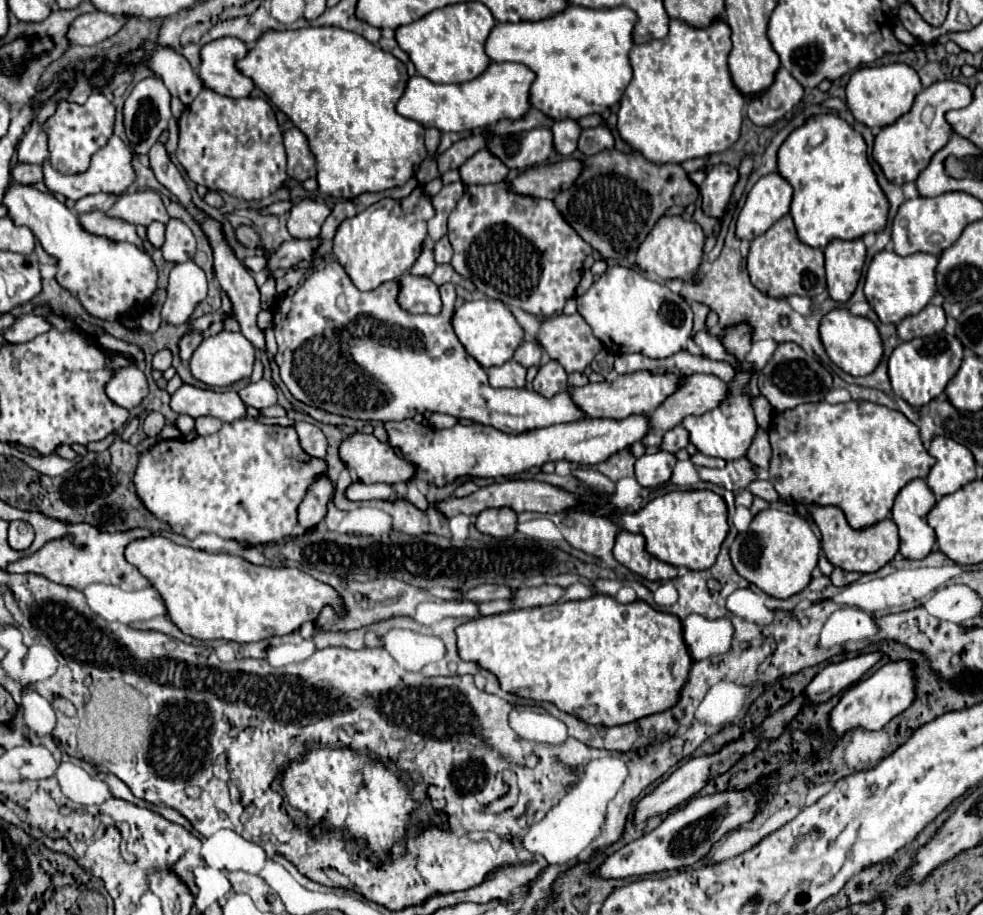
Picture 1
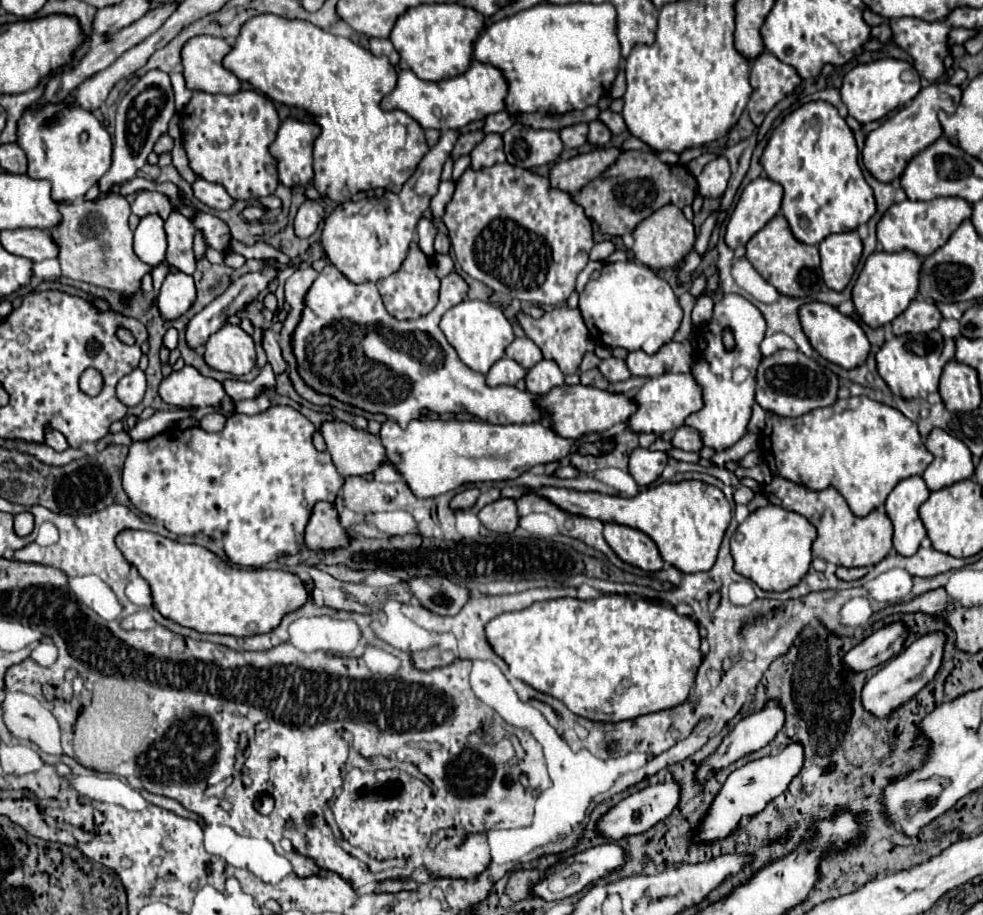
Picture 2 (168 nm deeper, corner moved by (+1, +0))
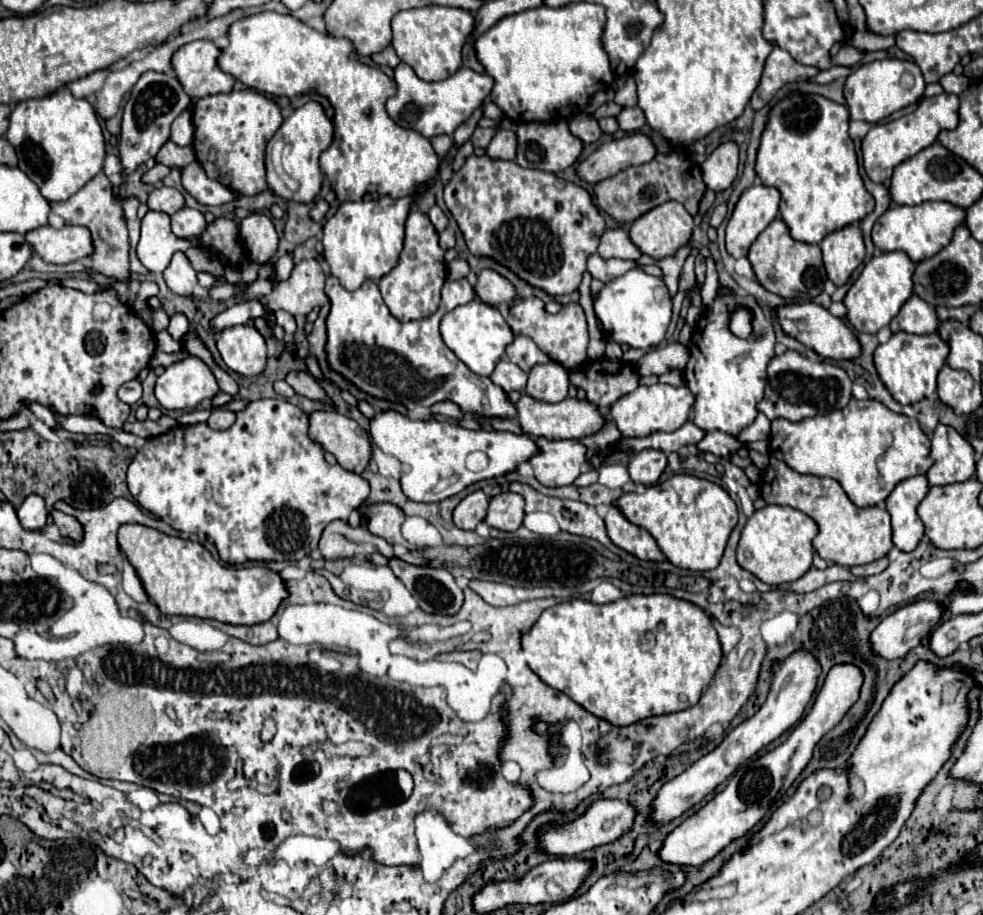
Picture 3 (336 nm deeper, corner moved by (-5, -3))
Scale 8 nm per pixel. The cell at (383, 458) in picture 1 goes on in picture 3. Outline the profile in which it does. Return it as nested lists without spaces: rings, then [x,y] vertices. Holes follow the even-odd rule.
[[[319,410],[319,412],[313,412],[309,416],[309,436],[319,442],[323,446],[323,450],[331,452],[339,466],[349,470],[349,472],[355,472],[355,474],[361,474],[367,470],[369,466],[369,460],[371,460],[371,440],[369,440],[369,434],[353,420],[353,418],[347,418],[347,416],[341,416],[337,414],[335,410]]]

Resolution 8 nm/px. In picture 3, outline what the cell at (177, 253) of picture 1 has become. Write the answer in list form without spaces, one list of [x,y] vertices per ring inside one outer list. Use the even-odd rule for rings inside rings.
[[[181,208],[171,216],[171,228],[179,238],[197,238],[207,230],[207,222],[199,210]]]

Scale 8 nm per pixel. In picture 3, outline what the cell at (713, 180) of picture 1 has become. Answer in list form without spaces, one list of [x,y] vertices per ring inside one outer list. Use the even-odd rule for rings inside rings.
[[[735,142],[721,144],[715,152],[711,152],[709,158],[701,164],[707,188],[711,188],[713,192],[727,190],[737,178],[737,162],[739,162],[739,148]]]

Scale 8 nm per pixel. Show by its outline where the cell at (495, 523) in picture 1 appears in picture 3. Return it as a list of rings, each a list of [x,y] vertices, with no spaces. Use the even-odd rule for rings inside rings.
[[[501,492],[489,502],[485,522],[503,532],[515,532],[523,524],[525,500],[513,492]]]

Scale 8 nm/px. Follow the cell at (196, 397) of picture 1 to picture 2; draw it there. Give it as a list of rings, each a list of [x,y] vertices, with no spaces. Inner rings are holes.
[[[185,365],[183,369],[163,377],[163,381],[159,383],[159,395],[165,403],[179,409],[191,407],[217,409],[225,397],[225,389],[219,381],[203,377],[195,367]]]

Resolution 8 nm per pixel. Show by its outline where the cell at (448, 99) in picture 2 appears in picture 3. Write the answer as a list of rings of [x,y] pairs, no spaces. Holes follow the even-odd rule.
[[[399,64],[395,68],[395,82],[397,82],[397,94],[387,100],[385,108],[389,116],[401,124],[403,128],[411,128],[421,132],[425,138],[447,134],[451,136],[459,124],[463,124],[481,104],[489,98],[493,90],[493,78],[489,74],[479,74],[471,68],[459,68],[453,76],[441,82],[425,82],[417,78],[411,66]]]

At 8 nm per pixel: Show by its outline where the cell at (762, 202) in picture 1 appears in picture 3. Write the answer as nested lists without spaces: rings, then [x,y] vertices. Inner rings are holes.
[[[755,184],[741,194],[727,222],[727,252],[733,258],[747,256],[755,238],[779,214],[779,202],[781,192],[773,186]]]

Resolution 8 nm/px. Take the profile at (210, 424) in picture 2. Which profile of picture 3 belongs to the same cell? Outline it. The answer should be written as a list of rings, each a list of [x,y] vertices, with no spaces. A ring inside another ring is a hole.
[[[213,410],[207,420],[209,428],[213,430],[227,430],[233,426],[233,422],[235,422],[235,414],[229,410]]]

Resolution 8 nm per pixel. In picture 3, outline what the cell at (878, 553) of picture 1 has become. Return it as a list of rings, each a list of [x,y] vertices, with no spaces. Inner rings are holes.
[[[771,458],[769,464],[771,464],[769,470],[763,472],[759,480],[763,500],[767,504],[791,506],[811,516],[819,526],[819,534],[813,540],[813,548],[823,560],[851,568],[851,566],[875,562],[889,554],[889,550],[893,548],[893,540],[891,540],[893,528],[891,528],[891,516],[885,508],[879,506],[857,508],[847,498],[845,490],[837,480],[793,472],[785,462],[777,458]]]

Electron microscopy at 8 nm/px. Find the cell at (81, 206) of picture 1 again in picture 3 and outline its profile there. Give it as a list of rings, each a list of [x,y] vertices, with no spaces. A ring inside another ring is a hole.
[[[145,72],[139,82],[133,86],[131,96],[123,108],[123,124],[119,138],[119,158],[123,166],[123,174],[131,174],[139,164],[153,158],[159,148],[169,140],[171,122],[187,108],[189,96],[175,76],[167,76],[161,72]]]

